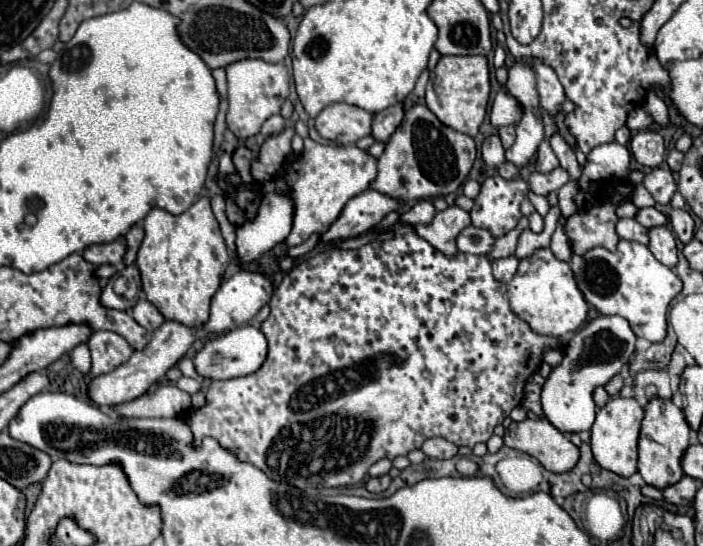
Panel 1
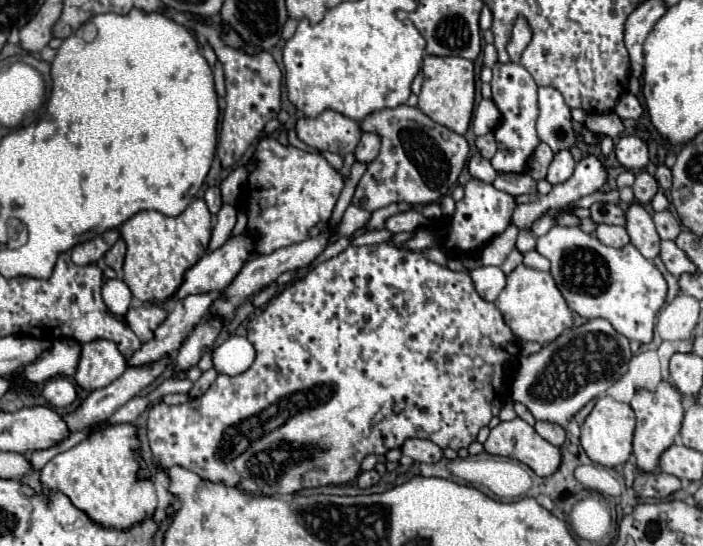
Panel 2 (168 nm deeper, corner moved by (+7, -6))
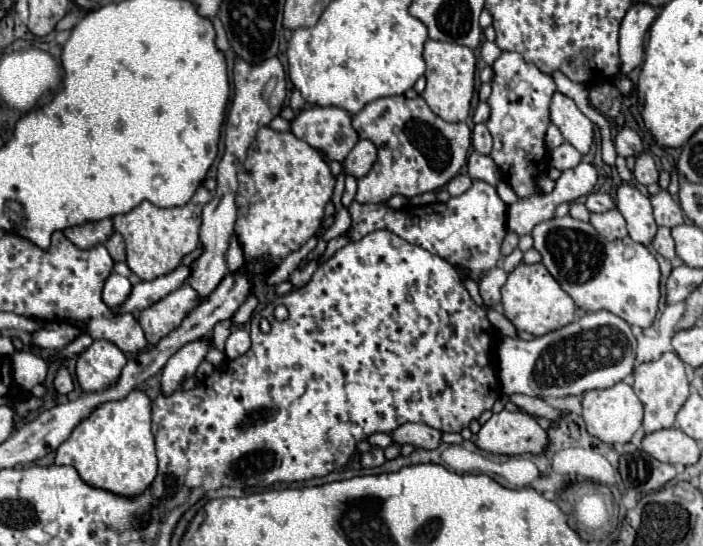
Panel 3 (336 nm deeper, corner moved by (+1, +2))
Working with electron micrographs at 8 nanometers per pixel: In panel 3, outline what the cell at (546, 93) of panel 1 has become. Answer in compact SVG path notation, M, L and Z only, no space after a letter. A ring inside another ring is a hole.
M556 92L550 104L550 118L560 128L566 142L570 142L580 154L588 154L594 140L594 124L586 118L574 100Z

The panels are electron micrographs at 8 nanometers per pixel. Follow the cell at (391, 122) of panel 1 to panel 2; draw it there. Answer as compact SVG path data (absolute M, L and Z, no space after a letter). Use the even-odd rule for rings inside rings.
M364 132L358 148L354 150L356 160L360 162L372 162L380 152L380 136L376 132Z

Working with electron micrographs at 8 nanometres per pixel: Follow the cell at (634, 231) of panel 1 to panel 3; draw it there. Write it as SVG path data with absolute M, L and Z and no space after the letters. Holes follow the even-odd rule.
M608 210L608 212L602 212L602 214L590 214L590 224L606 240L620 240L628 234L624 216L618 210Z

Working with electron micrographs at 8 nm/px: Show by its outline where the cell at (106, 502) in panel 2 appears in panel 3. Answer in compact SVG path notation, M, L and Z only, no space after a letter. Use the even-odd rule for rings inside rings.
M132 390L122 400L98 404L58 446L54 464L74 466L80 478L96 488L122 496L142 494L154 482L158 464L150 432L150 398L142 390Z

